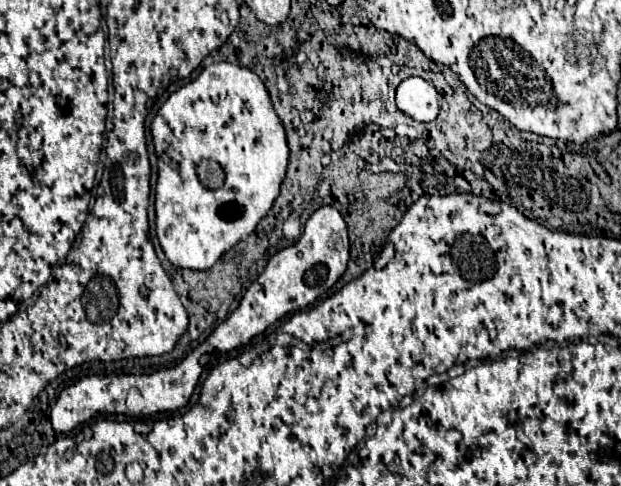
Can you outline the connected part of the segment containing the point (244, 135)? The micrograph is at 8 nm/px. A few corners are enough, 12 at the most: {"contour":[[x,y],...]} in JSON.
{"contour":[[214,62],[158,110],[156,232],[208,270],[280,194],[258,74]]}

